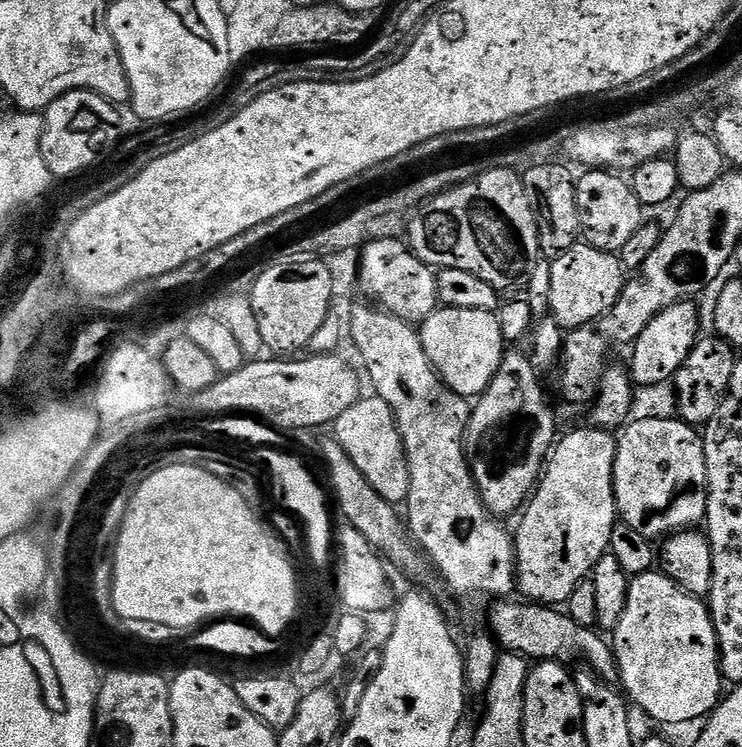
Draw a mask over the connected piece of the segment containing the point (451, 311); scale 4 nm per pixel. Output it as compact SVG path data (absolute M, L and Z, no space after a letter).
M437 307L429 320L419 325L424 353L444 384L465 398L478 398L492 385L504 362L506 343L499 329L500 317L486 310Z

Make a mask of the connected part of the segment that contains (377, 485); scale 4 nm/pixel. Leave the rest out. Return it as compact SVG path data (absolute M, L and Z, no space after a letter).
M379 396L356 401L346 414L342 414L334 425L334 438L346 450L346 454L362 470L366 482L382 494L390 503L400 506L408 499L408 463L404 461L404 443L400 440L400 431L396 429L396 419Z

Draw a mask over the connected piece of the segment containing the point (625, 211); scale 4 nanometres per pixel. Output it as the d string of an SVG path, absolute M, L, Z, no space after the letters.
M588 170L576 181L578 218L583 239L591 248L618 254L626 241L646 223L646 209L638 202L631 183L612 170Z

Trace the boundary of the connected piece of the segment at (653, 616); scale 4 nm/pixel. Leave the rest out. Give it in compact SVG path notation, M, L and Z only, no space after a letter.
M660 570L631 577L626 610L622 610L622 622L613 636L610 643L616 654L618 680L635 707L637 704L660 724L703 721L716 711L722 699L720 643L701 597L691 596Z

